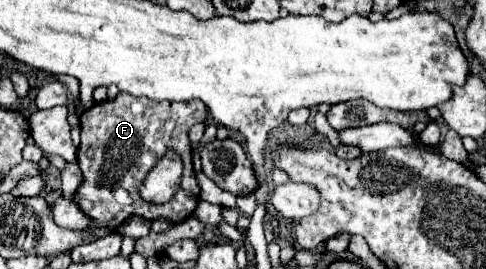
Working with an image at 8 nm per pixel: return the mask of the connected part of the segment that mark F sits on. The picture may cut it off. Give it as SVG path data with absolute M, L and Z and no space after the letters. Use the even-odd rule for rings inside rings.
M120 93L114 101L92 105L80 115L82 137L78 147L78 165L84 181L74 195L74 203L98 227L106 227L110 231L118 231L118 227L130 217L142 217L146 221L160 217L170 223L188 219L194 213L200 195L200 187L192 171L192 145L188 129L202 121L206 121L206 105L198 101L150 101L130 93ZM168 149L174 149L184 163L180 191L168 203L146 203L138 197L138 185L148 169L152 169Z

